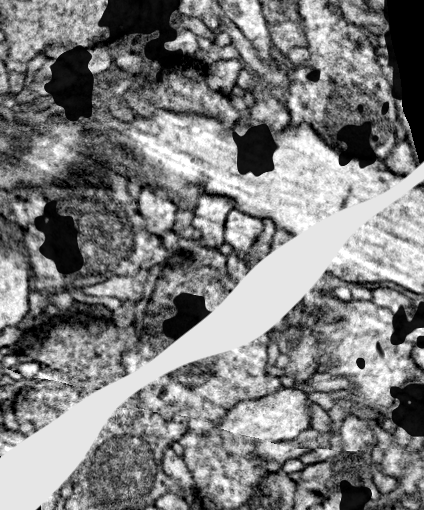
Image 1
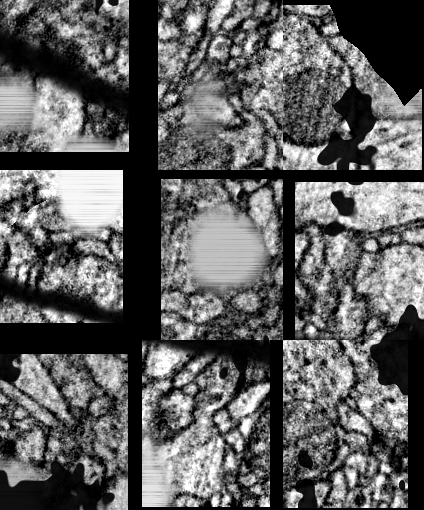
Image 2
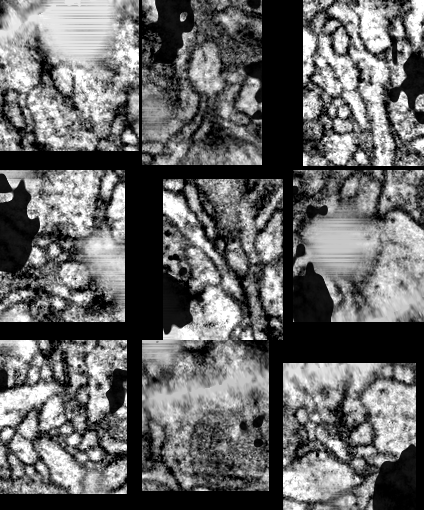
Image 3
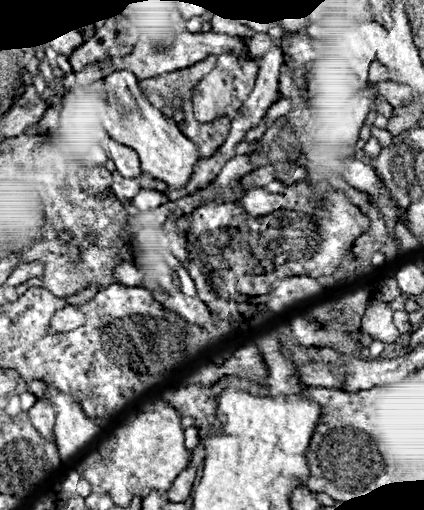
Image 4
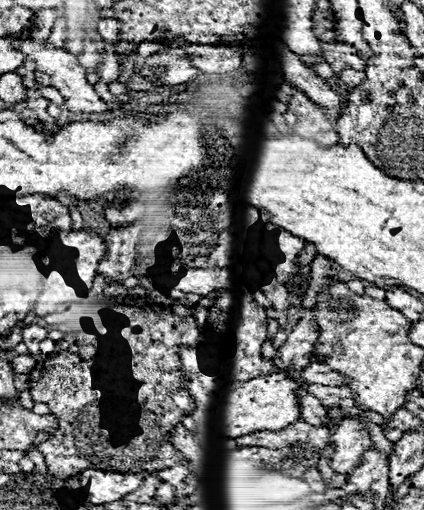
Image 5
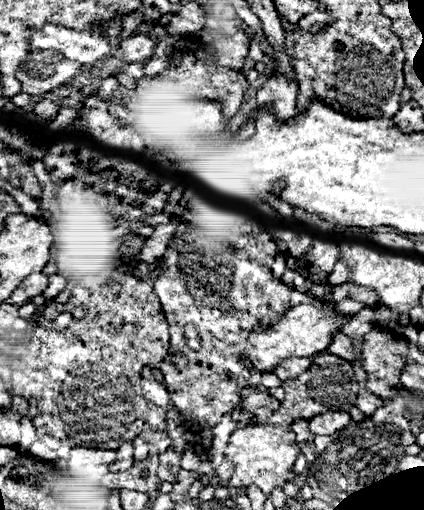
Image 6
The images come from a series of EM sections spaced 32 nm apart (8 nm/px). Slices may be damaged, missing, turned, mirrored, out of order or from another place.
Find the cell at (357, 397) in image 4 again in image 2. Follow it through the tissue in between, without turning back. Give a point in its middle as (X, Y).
(301, 88)

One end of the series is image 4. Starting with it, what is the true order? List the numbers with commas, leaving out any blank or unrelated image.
4, 3, 6, 2, 1, 5

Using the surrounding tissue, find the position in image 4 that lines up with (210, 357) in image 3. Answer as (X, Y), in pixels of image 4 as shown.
(110, 202)

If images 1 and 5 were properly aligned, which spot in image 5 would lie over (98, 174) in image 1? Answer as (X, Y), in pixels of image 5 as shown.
(206, 179)

